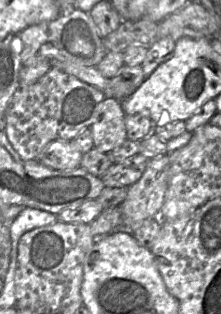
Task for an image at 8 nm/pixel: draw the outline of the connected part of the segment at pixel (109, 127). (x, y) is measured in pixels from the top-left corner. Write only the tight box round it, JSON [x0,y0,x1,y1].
[89,98,126,154]

